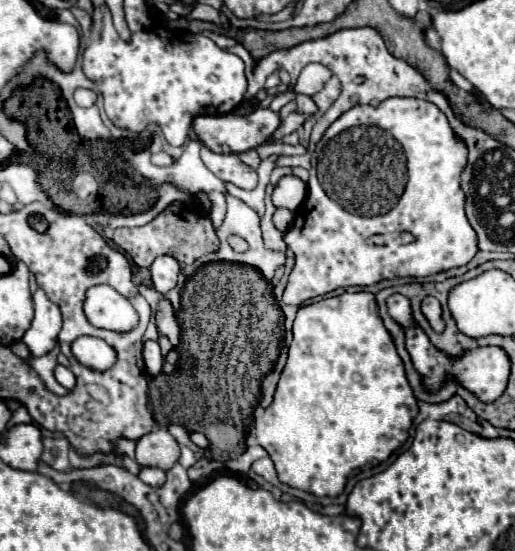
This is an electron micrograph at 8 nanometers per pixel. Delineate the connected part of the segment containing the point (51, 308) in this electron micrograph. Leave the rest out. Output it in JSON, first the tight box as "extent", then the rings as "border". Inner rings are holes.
{"extent":[22,288,62,356],"border":[[[38,288],[32,298],[34,298],[34,318],[22,342],[30,348],[30,356],[44,356],[58,344],[62,314],[60,308],[44,294],[42,288]]]}

